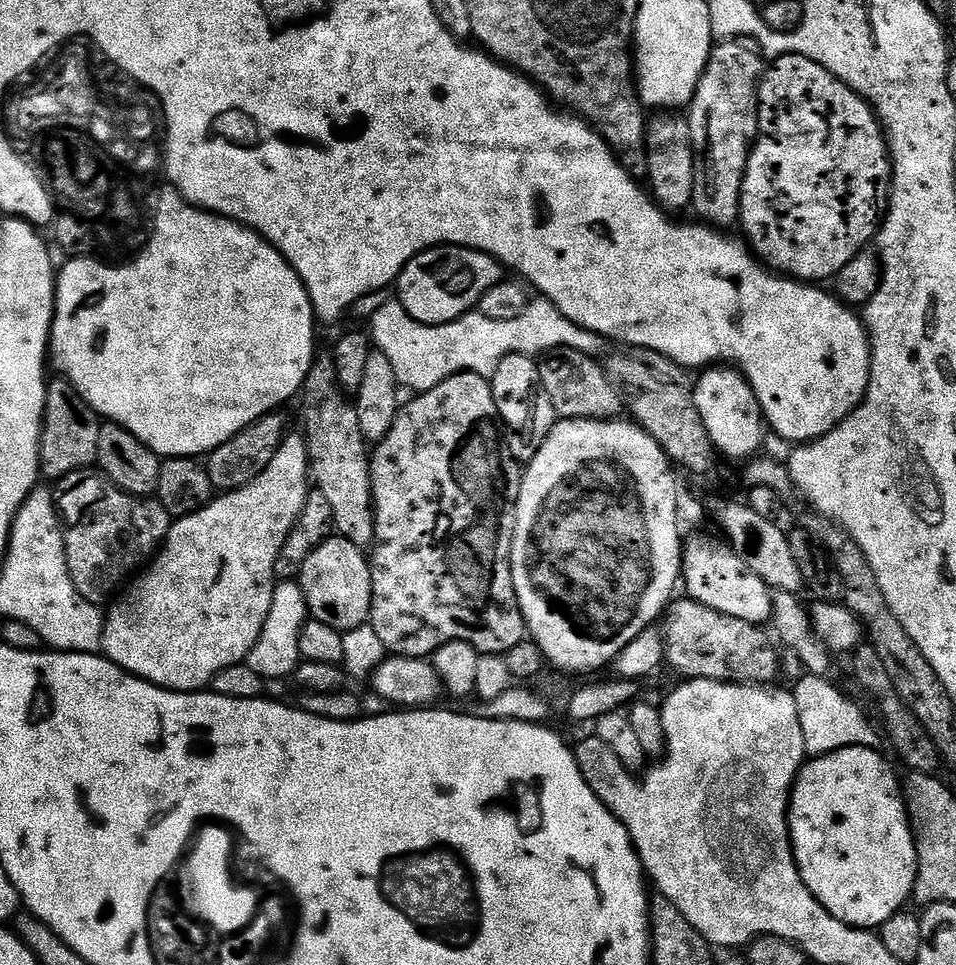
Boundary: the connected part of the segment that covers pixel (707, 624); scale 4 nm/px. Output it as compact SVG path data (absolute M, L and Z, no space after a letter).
M675 599L662 624L665 663L685 679L724 683L775 683L778 656L759 625L718 613L689 599Z

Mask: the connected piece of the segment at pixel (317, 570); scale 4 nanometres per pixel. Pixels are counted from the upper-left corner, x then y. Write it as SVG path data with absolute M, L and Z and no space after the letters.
M339 534L329 536L312 551L310 558L306 558L306 562L300 567L298 583L304 591L311 619L326 622L326 626L334 626L343 633L369 623L372 614L372 566L361 545L350 542Z

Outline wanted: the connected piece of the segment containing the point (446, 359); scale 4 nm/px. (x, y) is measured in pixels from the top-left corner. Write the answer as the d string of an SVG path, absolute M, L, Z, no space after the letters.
M392 298L392 301L390 301L389 304L382 305L381 308L373 314L370 340L371 343L374 345L375 351L386 354L386 358L390 358L390 366L394 366L394 378L396 379L397 385L399 385L401 389L413 388L411 391L416 394L434 390L434 386L438 386L446 378L450 378L451 376L453 376L454 374L458 374L459 372L473 372L474 374L478 374L479 376L486 376L490 378L498 370L498 362L502 362L502 358L506 358L507 356L535 357L537 354L547 354L549 352L552 352L555 348L573 348L574 350L578 350L579 352L586 353L587 356L596 358L601 355L599 352L602 351L604 347L606 347L606 341L603 336L598 335L598 333L596 332L586 330L582 326L578 326L574 322L570 322L570 318L566 318L564 315L562 315L561 312L559 312L557 308L555 308L554 305L550 303L550 301L543 298L533 299L531 303L529 303L528 309L525 310L525 312L521 314L521 316L519 316L518 318L513 318L511 322L494 322L494 318L486 318L478 310L473 310L467 312L465 316L459 316L458 319L456 319L454 322L446 322L445 324L423 324L422 322L418 322L414 318L410 318L410 314L406 314L406 310L400 305L399 299Z

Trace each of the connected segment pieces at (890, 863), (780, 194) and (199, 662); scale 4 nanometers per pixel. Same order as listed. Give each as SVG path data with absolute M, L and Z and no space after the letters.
M843 748L825 756L809 759L800 769L792 786L792 794L788 802L788 834L792 842L792 852L796 856L796 865L802 874L802 882L814 894L818 903L831 914L835 920L849 924L851 928L879 929L895 912L901 911L904 904L912 896L912 888L916 884L916 842L912 838L912 825L908 823L908 810L904 806L902 784L892 773L892 768L880 757L881 753L875 748Z
M785 54L771 61L763 69L758 85L758 120L760 116L760 137L755 137L748 154L748 165L744 171L742 194L740 195L739 227L744 227L742 233L749 249L767 267L793 280L801 282L831 281L861 252L873 243L874 237L882 223L882 213L887 209L888 198L892 190L892 157L888 155L888 140L884 137L884 127L876 117L876 111L871 104L864 101L850 86L846 86L834 74L830 74L818 62L810 62L808 56L793 56Z
M289 434L270 466L254 482L217 495L204 508L173 523L160 551L127 585L128 593L112 609L107 609L103 655L123 672L172 692L207 689L219 672L245 663L262 634L266 614L270 614L270 602L278 583L276 563L286 538L302 514L309 491L308 445L303 435Z

